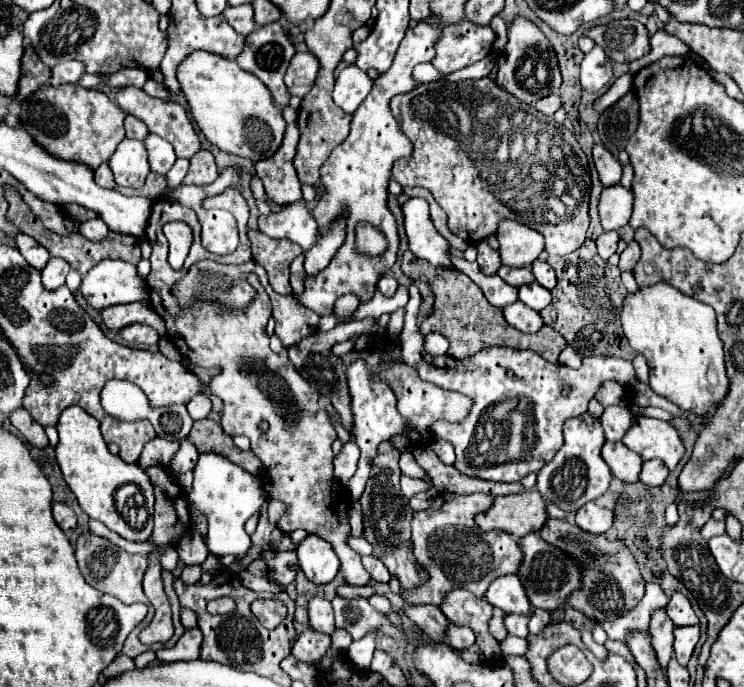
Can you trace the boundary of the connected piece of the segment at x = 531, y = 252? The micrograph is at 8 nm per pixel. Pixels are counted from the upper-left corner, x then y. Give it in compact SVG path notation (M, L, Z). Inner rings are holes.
M502 220L498 224L496 238L500 242L502 264L512 268L530 266L544 250L544 238L540 236L540 232L516 220Z

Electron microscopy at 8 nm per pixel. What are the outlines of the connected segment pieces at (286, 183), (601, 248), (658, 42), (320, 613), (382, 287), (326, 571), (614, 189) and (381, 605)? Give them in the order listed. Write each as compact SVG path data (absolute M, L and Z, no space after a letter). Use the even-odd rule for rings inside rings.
M296 122L288 124L286 134L284 134L284 144L278 148L276 156L268 160L260 160L256 164L256 174L264 182L266 196L278 206L288 206L302 198L300 180L292 164L296 156L298 140L300 140L300 130Z
M604 232L598 240L598 254L602 260L608 260L614 252L616 252L616 246L618 246L618 232Z
M658 30L654 36L650 36L650 44L652 44L650 54L642 56L640 60L634 62L634 66L630 66L630 68L634 68L634 74L640 72L644 66L654 64L662 56L686 56L688 54L688 46L682 40L676 40L672 34L662 32L662 30Z
M314 596L308 602L308 614L310 614L310 626L318 632L332 634L334 632L334 616L332 616L332 604L320 596Z
M382 276L382 278L378 280L378 290L380 290L382 294L386 294L386 296L392 296L392 294L396 292L396 288L398 288L398 282L396 282L392 276Z
M306 536L306 540L296 548L296 554L302 572L314 584L328 584L338 574L340 562L332 550L332 544L320 536Z
M616 184L610 188L604 188L600 196L600 218L604 230L618 230L628 224L632 214L632 190Z
M372 596L372 598L370 598L370 604L372 604L376 610L384 612L384 614L392 614L392 612L396 612L396 608L394 608L394 606L390 604L390 600L384 598L384 596Z

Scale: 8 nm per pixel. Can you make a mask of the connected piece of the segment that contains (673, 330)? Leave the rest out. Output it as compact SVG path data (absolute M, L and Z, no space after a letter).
M658 282L658 284L654 284L654 286L644 286L644 288L638 288L636 292L628 292L628 294L626 294L624 306L622 306L622 328L624 328L624 334L626 334L628 342L630 342L630 346L632 346L638 354L642 354L642 356L646 358L646 362L648 362L648 366L650 366L650 388L652 388L656 394L666 396L668 400L672 400L674 404L678 404L682 410L692 410L692 412L696 412L696 414L700 414L700 416L706 416L708 410L714 408L714 406L718 406L718 402L724 398L724 394L728 394L728 378L726 378L726 372L724 372L724 352L722 352L722 342L720 342L720 338L718 338L718 334L716 334L716 314L714 314L714 310L712 310L710 306L706 306L704 302L700 302L700 300L696 300L696 298L692 298L692 296L682 294L678 288L674 288L674 286L668 284L668 282Z

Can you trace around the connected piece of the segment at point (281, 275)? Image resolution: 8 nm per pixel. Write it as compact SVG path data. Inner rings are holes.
M248 230L248 240L254 262L264 266L270 276L270 286L278 294L292 294L288 266L298 254L302 254L302 248L290 240L268 238L260 230Z

